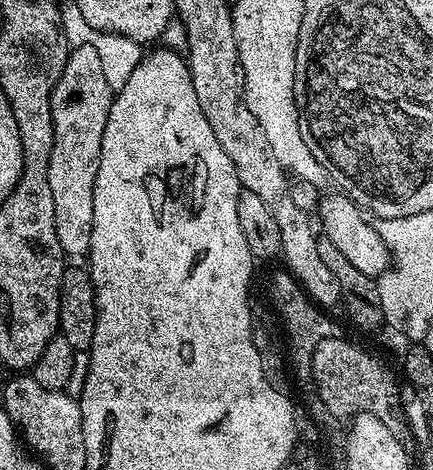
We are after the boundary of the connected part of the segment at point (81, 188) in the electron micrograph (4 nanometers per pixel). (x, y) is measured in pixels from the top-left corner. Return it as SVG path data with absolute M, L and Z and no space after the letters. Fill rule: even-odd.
M90 44L76 45L67 55L67 63L61 72L61 80L57 80L57 84L53 88L51 111L53 112L53 132L55 133L55 139L53 140L53 152L49 156L49 184L53 188L57 240L61 240L61 248L64 255L71 257L72 254L75 260L79 260L82 254L84 257L91 253L91 241L93 240L93 184L97 184L97 168L101 164L101 136L105 136L105 120L109 120L109 108L111 107L112 97L113 91L109 80L105 80L105 71L101 69L101 59L97 57L97 48L93 48Z

